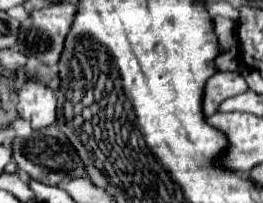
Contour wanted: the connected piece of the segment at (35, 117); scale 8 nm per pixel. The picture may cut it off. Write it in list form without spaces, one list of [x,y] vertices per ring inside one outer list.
[[[28,81],[18,93],[18,117],[30,121],[32,129],[46,129],[56,123],[56,95],[46,85]]]

